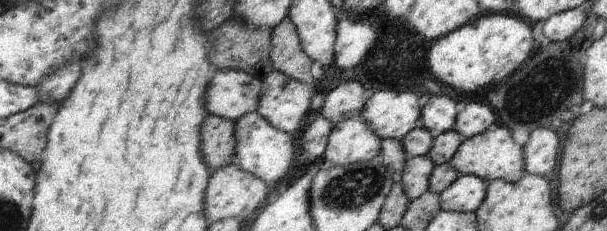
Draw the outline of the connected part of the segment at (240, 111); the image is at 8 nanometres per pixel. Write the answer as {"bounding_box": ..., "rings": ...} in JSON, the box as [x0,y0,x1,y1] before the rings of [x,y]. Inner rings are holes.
{"bounding_box":[206,70,262,122],"rings":[[[216,70],[208,82],[206,111],[235,122],[259,108],[262,79],[236,70]]]}

